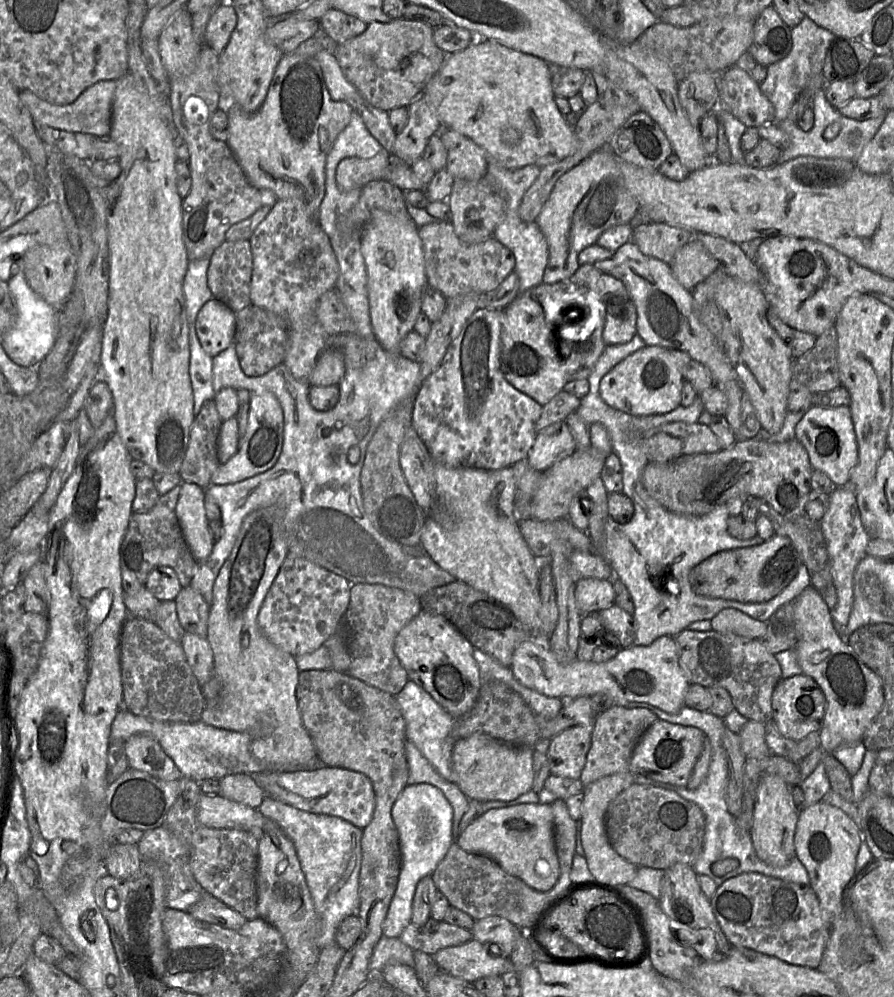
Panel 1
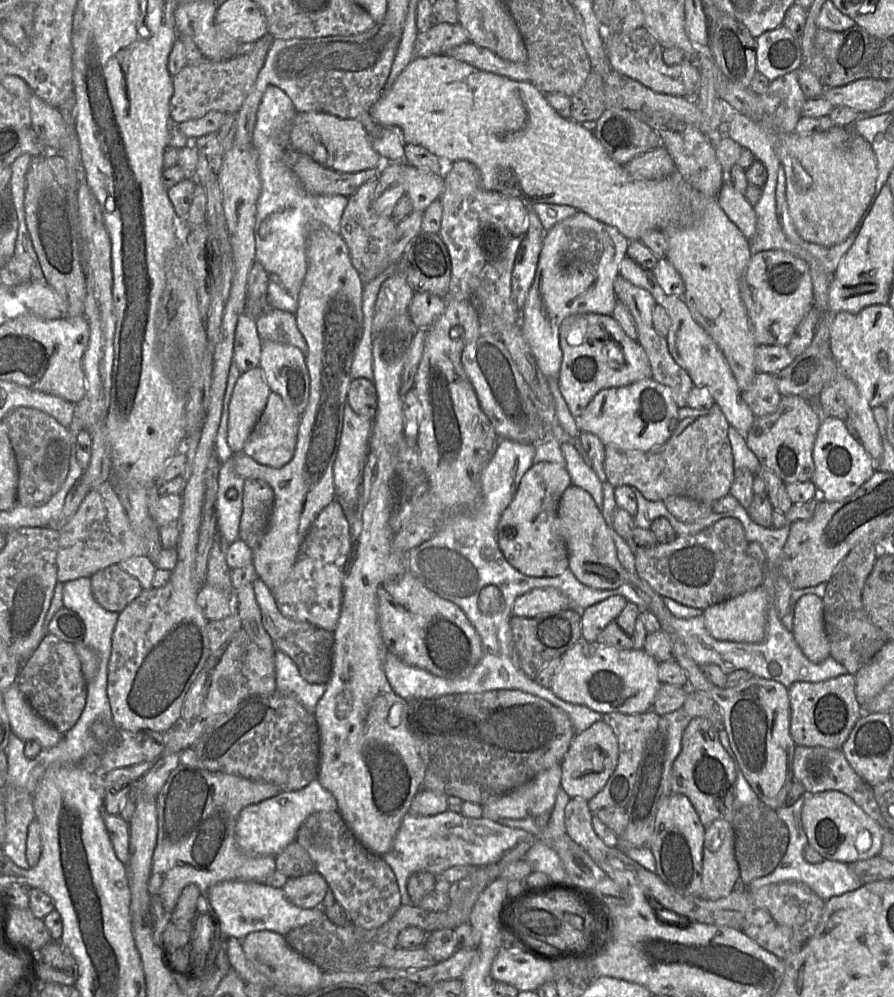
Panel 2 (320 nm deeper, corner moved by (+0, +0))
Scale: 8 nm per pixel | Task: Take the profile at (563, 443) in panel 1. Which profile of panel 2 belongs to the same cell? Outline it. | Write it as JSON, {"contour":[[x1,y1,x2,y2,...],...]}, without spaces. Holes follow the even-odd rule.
{"contour":[[551,462,533,464,523,475,511,503,502,513,496,540,507,562,522,574,554,577,569,569,567,546,556,529,556,518,559,500,570,485,566,467]]}

